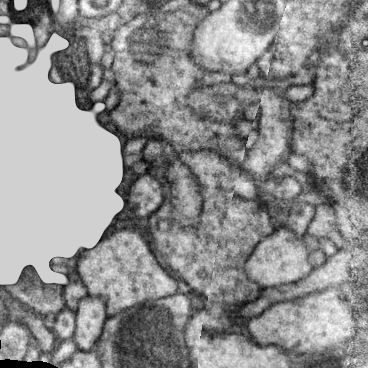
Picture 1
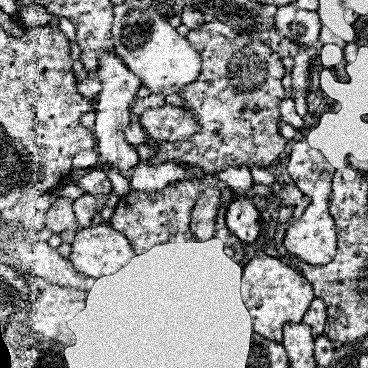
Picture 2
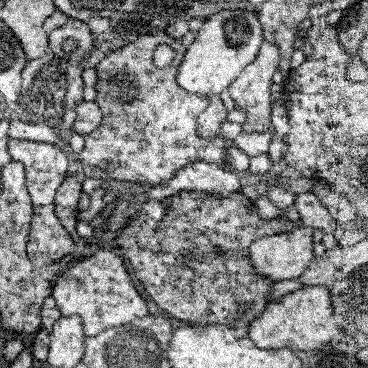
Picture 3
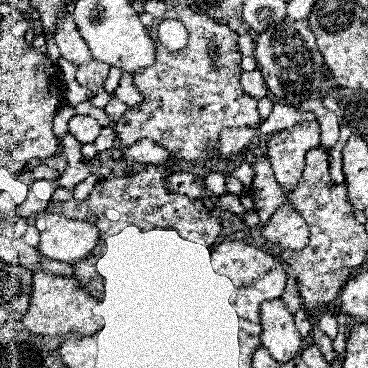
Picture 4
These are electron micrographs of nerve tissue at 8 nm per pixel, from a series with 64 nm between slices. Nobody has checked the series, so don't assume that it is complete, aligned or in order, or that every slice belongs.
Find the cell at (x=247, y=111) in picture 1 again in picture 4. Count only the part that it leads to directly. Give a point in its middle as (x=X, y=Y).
(x=84, y=129)

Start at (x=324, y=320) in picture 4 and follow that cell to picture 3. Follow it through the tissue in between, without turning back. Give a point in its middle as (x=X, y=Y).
(x=12, y=351)

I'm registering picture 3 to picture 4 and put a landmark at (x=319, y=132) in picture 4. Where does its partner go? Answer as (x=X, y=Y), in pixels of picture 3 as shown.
(x=11, y=150)

